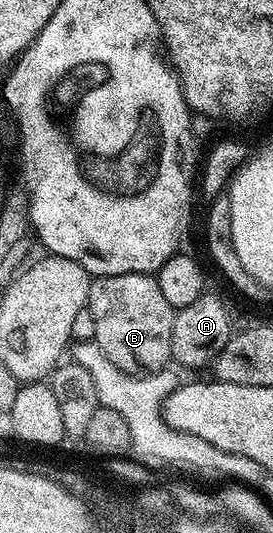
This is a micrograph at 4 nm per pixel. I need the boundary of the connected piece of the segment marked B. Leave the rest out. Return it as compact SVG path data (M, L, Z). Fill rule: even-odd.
M134 272L92 279L87 302L95 323L94 343L105 350L105 358L109 358L113 366L140 378L162 373L168 367L176 309L171 308L165 294L161 294L154 275Z

